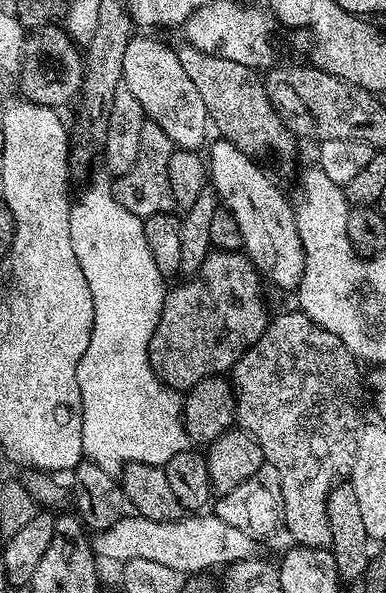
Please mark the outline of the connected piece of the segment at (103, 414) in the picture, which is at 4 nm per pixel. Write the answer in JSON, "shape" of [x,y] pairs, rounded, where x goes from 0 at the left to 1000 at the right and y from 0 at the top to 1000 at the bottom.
{"shape":[[[285,305],[246,307],[207,334],[192,336],[179,384],[189,405],[189,425],[199,425],[199,438],[210,445],[210,459],[220,459],[220,472],[241,506],[241,553],[231,567],[231,587],[220,587],[220,600],[210,600],[199,621],[199,641],[215,676],[215,764],[238,779],[249,779],[262,789],[285,796],[306,794],[332,779],[373,779],[389,786],[420,789],[438,774],[459,769],[459,762],[487,757],[490,740],[484,722],[474,717],[474,671],[466,659],[440,651],[425,651],[412,642],[402,626],[391,622],[391,600],[381,595],[402,551],[412,548],[412,528],[422,518],[422,497],[427,494],[427,481],[422,482],[427,465],[407,452],[407,445],[396,445],[396,425],[386,425],[386,411],[376,411],[370,369],[345,364],[345,358],[324,358],[324,351],[313,351],[313,344],[303,344],[298,322]]]}

